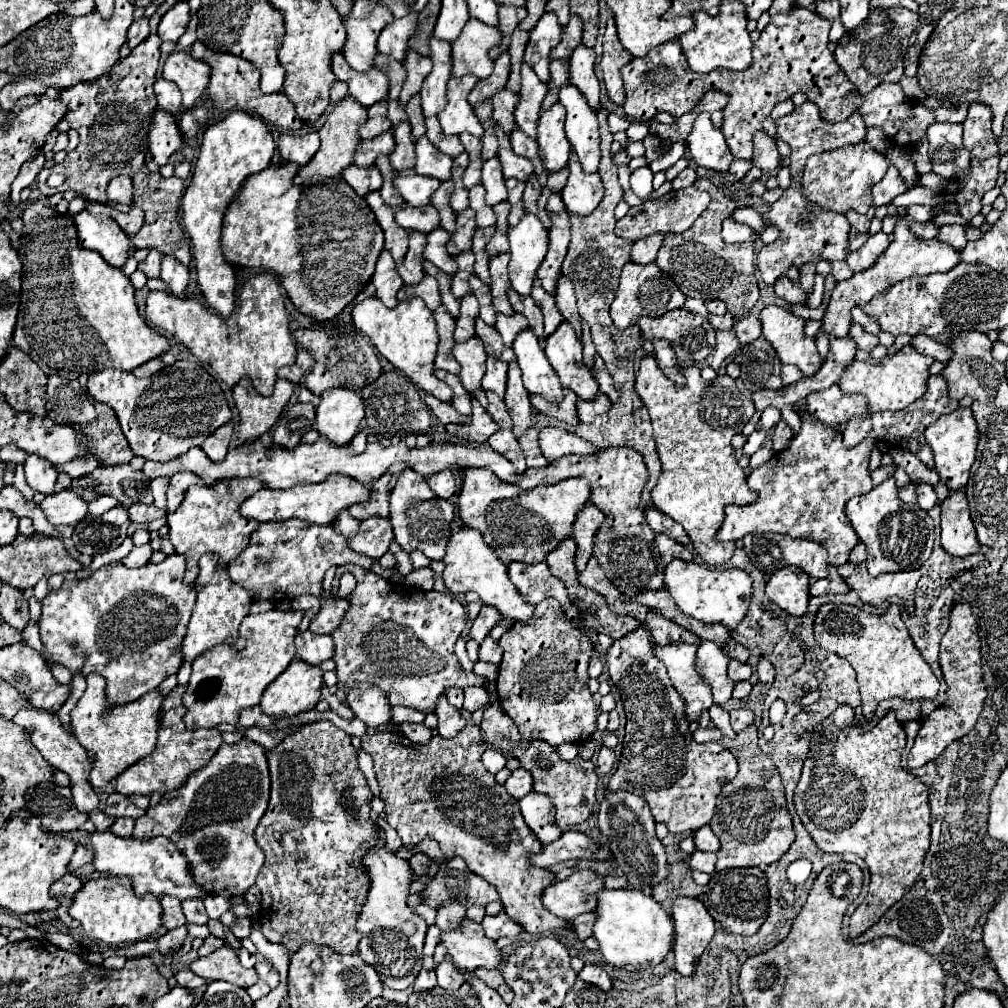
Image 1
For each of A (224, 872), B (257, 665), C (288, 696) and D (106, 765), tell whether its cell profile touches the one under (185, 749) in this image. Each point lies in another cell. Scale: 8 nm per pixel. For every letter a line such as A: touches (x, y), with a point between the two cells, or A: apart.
A: touches (195, 771)
B: touches (185, 713)
C: apart
D: touches (155, 741)

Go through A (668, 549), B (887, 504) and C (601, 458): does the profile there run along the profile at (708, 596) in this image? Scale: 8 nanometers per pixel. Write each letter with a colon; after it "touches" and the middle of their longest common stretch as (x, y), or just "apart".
A: touches (680, 559)
B: apart
C: touches (662, 575)

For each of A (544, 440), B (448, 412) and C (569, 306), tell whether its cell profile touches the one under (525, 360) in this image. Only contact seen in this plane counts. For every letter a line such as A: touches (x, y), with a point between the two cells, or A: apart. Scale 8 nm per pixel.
A: apart
B: apart
C: apart

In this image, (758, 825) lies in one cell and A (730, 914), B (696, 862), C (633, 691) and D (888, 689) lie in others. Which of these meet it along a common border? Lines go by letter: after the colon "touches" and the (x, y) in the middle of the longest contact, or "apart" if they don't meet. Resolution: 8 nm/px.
A: touches (739, 867)
B: touches (715, 861)
C: touches (731, 779)
D: apart

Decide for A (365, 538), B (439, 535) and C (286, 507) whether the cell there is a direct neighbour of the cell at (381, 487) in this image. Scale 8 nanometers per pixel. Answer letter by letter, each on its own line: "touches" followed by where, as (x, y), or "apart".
A: touches (372, 516)
B: touches (388, 502)
C: touches (360, 502)

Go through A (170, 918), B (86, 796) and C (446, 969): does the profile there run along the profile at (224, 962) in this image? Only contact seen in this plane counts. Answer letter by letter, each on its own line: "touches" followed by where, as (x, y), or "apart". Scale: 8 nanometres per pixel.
A: apart
B: apart
C: apart

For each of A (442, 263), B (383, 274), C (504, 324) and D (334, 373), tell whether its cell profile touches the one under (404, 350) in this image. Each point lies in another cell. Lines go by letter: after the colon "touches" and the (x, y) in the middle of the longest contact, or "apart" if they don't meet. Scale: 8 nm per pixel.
A: apart
B: touches (385, 304)
C: apart
D: touches (369, 339)

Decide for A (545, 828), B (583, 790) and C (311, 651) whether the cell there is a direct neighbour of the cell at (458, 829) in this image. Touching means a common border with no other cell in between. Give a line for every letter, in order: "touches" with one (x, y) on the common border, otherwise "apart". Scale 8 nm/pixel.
A: touches (527, 824)
B: touches (481, 735)
C: apart

